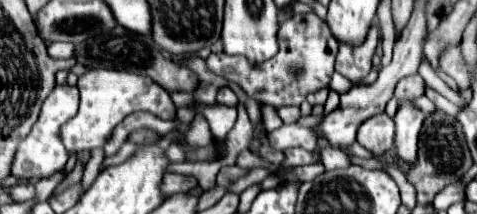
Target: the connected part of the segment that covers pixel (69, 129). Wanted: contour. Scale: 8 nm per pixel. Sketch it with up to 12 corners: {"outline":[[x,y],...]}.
{"outline":[[92,69],[80,109],[58,133],[66,151],[92,151],[134,111],[178,123],[170,95],[146,75]]}

